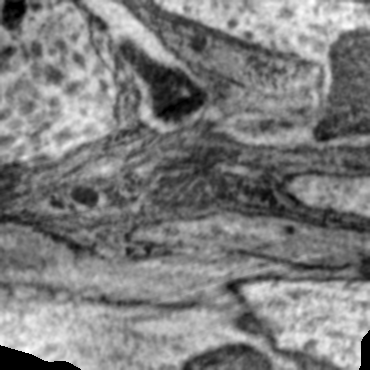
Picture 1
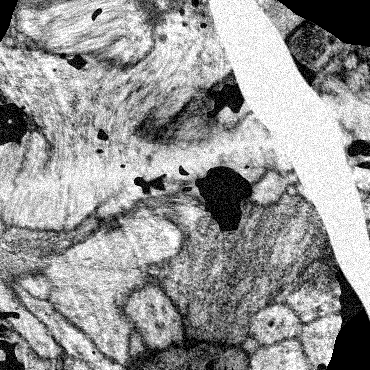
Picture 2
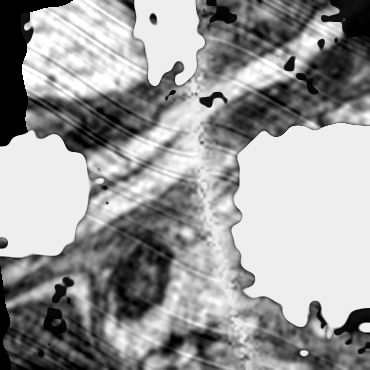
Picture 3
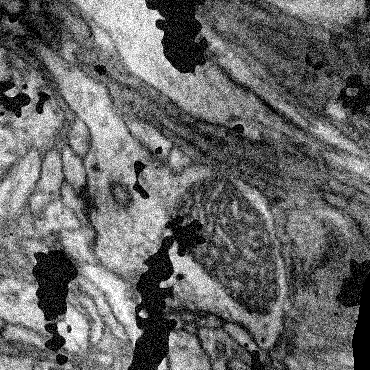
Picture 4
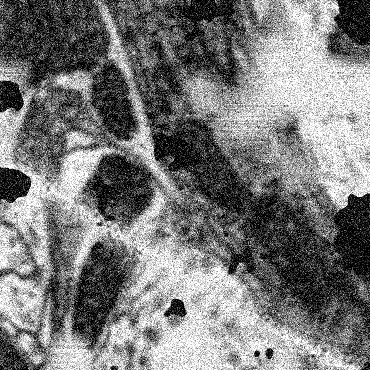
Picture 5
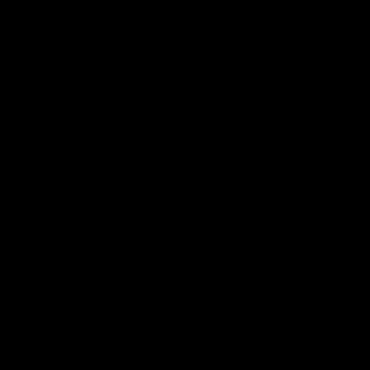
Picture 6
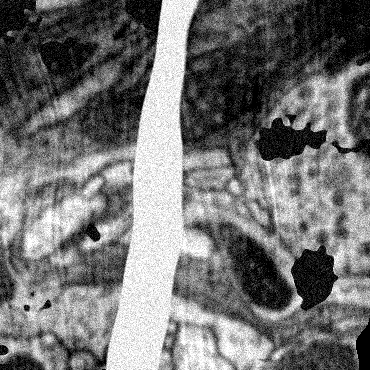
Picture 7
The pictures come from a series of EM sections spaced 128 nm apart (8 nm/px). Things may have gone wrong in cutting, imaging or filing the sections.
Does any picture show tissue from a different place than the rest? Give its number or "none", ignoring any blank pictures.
2

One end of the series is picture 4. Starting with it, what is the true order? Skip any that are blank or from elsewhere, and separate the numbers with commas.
4, 3, 7, 5, 1

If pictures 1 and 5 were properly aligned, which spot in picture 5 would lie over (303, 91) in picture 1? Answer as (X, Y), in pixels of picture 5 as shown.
(66, 83)

